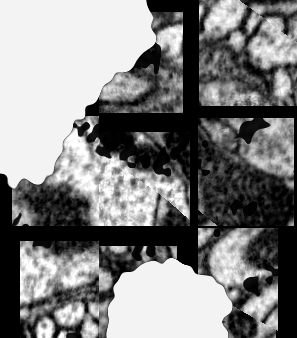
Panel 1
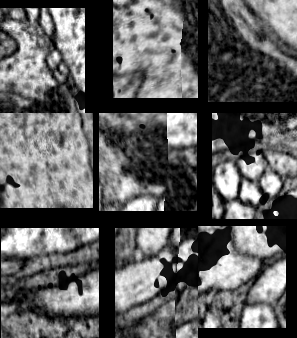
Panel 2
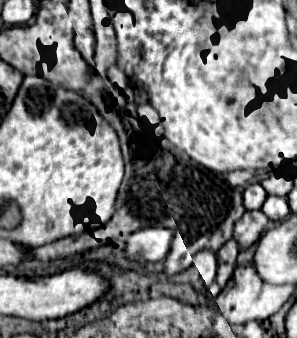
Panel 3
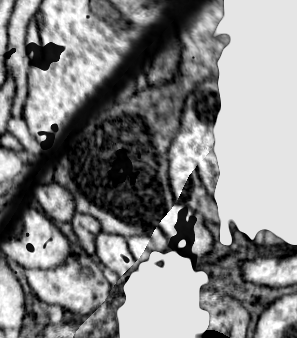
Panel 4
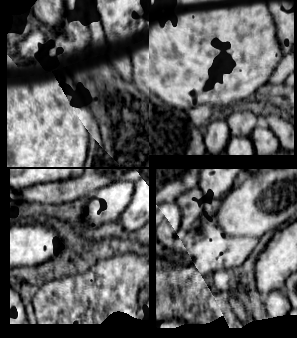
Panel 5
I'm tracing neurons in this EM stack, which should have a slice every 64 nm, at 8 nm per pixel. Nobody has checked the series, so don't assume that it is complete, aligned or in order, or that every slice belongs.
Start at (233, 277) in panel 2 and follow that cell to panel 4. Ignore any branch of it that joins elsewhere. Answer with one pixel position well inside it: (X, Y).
(80, 287)

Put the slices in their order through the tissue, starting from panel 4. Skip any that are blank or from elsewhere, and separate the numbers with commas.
4, 5, 3, 1, 2

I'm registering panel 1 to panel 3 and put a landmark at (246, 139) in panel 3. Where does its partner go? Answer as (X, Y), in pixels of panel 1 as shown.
(41, 268)

